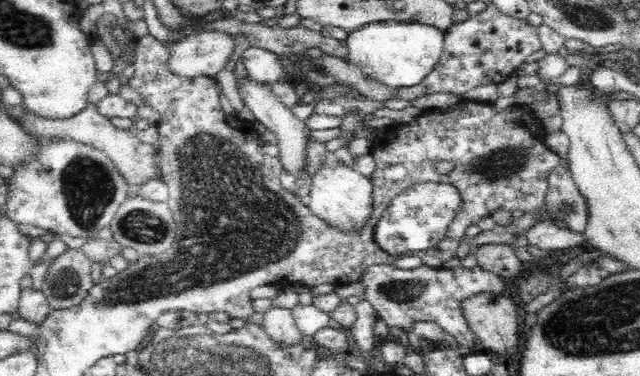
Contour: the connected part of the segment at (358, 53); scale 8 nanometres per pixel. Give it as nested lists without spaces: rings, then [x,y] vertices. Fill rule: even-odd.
[[[396,21],[373,22],[349,33],[349,60],[372,80],[390,88],[415,86],[435,68],[444,49],[445,34],[435,27]]]

